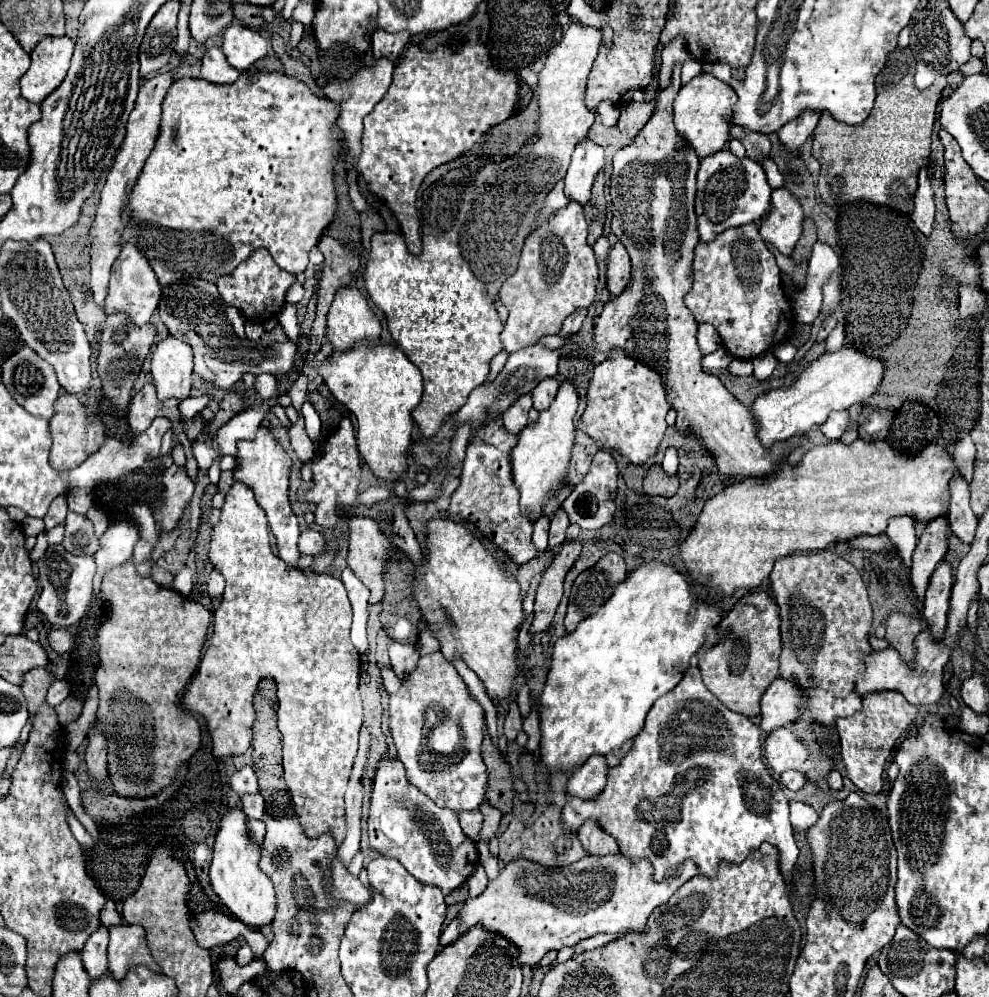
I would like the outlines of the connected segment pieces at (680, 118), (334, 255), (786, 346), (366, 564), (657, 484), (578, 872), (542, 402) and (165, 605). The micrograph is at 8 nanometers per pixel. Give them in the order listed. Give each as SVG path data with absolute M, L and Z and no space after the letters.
M702 71L690 83L680 87L678 97L674 99L674 125L676 125L678 133L692 143L698 157L708 157L708 155L714 155L724 149L724 145L728 141L726 115L734 107L736 99L738 97L736 97L734 89L728 83L716 79L708 71Z
M322 237L320 239L320 251L324 253L324 263L322 263L322 277L318 281L318 301L316 301L316 319L312 325L310 333L310 349L308 349L308 359L314 359L318 353L324 337L326 337L326 315L332 305L334 293L340 287L346 287L352 283L360 259L342 243L338 243L332 237Z
M778 343L778 347L772 351L774 353L774 357L778 359L778 361L782 361L782 363L790 363L794 357L796 357L796 347L794 345L790 345L790 343Z
M346 515L348 517L348 531L350 531L350 541L348 541L348 567L354 571L354 575L368 587L370 591L370 599L368 603L380 603L384 597L384 579L382 579L382 571L388 563L388 557L392 555L392 543L388 539L388 535L384 535L382 531L378 531L378 523L370 517L364 515Z
M654 465L644 479L644 495L672 497L678 491L678 477L666 475L660 465Z
M622 851L614 855L594 857L586 855L580 861L568 865L568 867L542 867L528 859L514 859L504 869L500 869L500 875L488 883L482 895L468 899L460 909L460 935L464 935L468 929L482 925L486 931L498 933L504 939L510 939L514 947L518 947L520 955L518 961L522 965L536 965L548 951L562 949L566 945L576 945L578 941L592 937L596 933L618 933L622 929L630 931L642 931L646 927L646 921L650 913L664 905L670 895L680 889L688 879L698 875L698 867L694 867L692 861L682 863L678 871L670 871L666 879L654 881L654 871L650 871L650 863L646 859L634 863L632 859L626 859Z
M544 379L540 381L534 391L532 391L532 399L534 399L534 409L536 411L544 411L546 407L550 407L550 403L554 401L554 395L558 393L560 383L556 379Z
M132 559L104 574L100 599L108 605L108 617L98 627L96 687L100 705L96 721L108 741L108 773L114 793L142 799L144 793L158 793L170 785L182 761L188 761L200 745L200 725L194 715L182 711L180 699L200 663L210 611L172 589L156 585L150 577L140 577Z

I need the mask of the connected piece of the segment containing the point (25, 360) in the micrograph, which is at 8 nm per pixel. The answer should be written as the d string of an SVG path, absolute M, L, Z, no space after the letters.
M22 347L16 355L12 355L2 365L2 379L18 405L22 405L28 413L32 413L36 417L52 419L52 415L54 415L52 405L60 395L60 383L54 375L54 369L44 359L40 359L30 347Z

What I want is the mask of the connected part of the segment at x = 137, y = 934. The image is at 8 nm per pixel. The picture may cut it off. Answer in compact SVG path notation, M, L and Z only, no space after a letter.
M116 925L110 929L110 945L108 945L108 965L110 973L116 981L126 977L126 971L136 965L150 967L154 973L164 973L152 959L150 949L146 945L144 927L140 925Z

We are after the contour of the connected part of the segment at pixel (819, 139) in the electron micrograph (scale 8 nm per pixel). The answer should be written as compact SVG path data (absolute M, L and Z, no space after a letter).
M900 49L888 55L888 63L876 79L876 105L862 125L850 127L830 115L820 115L818 127L814 129L812 155L820 163L818 191L826 205L836 207L866 199L888 205L902 214L912 213L918 171L928 165L936 107L946 87L944 77L944 83L934 83L926 91L918 91L914 85L914 67L914 59L906 61Z

